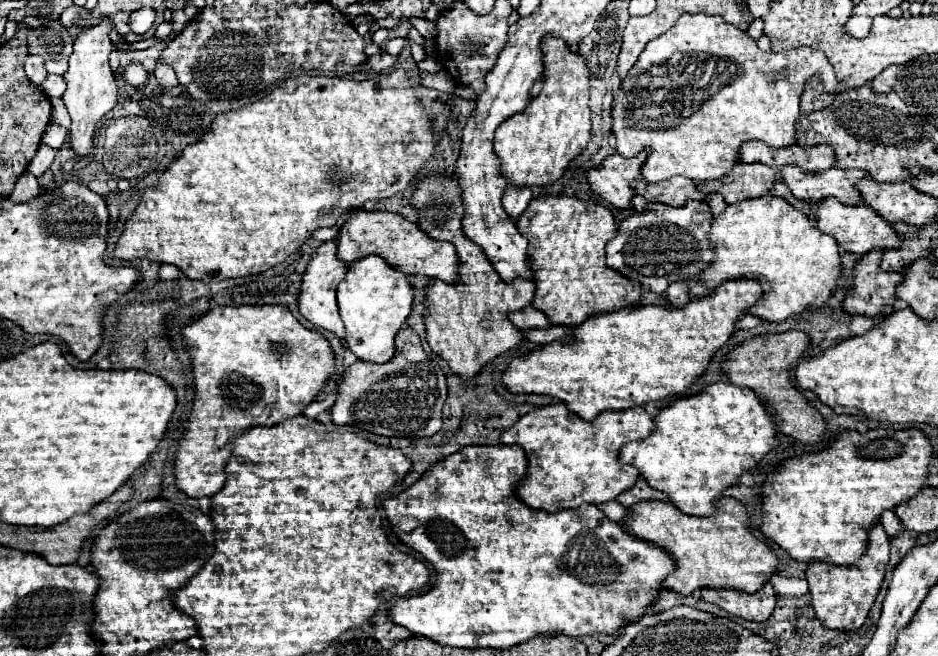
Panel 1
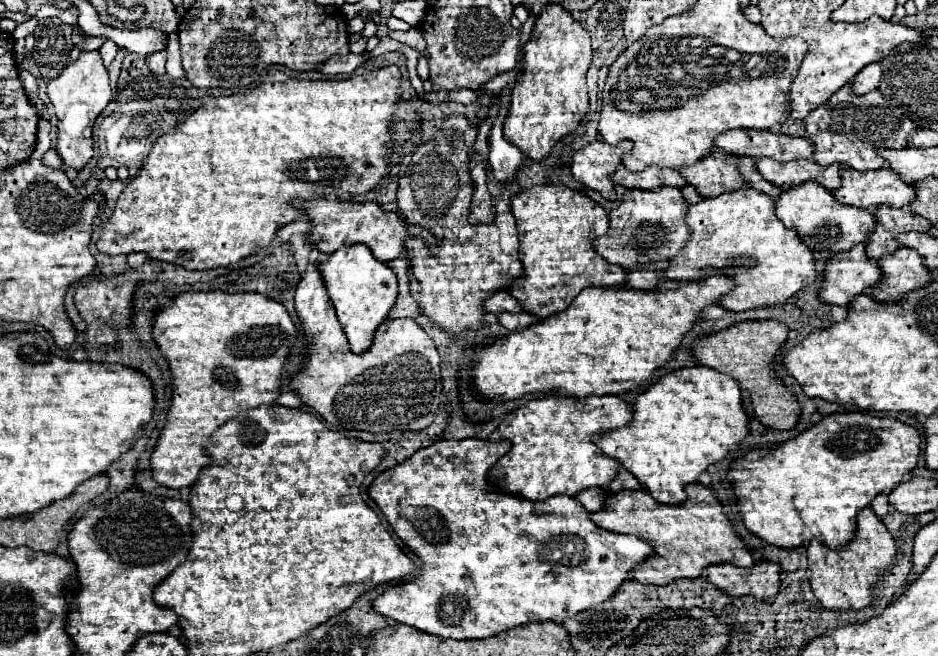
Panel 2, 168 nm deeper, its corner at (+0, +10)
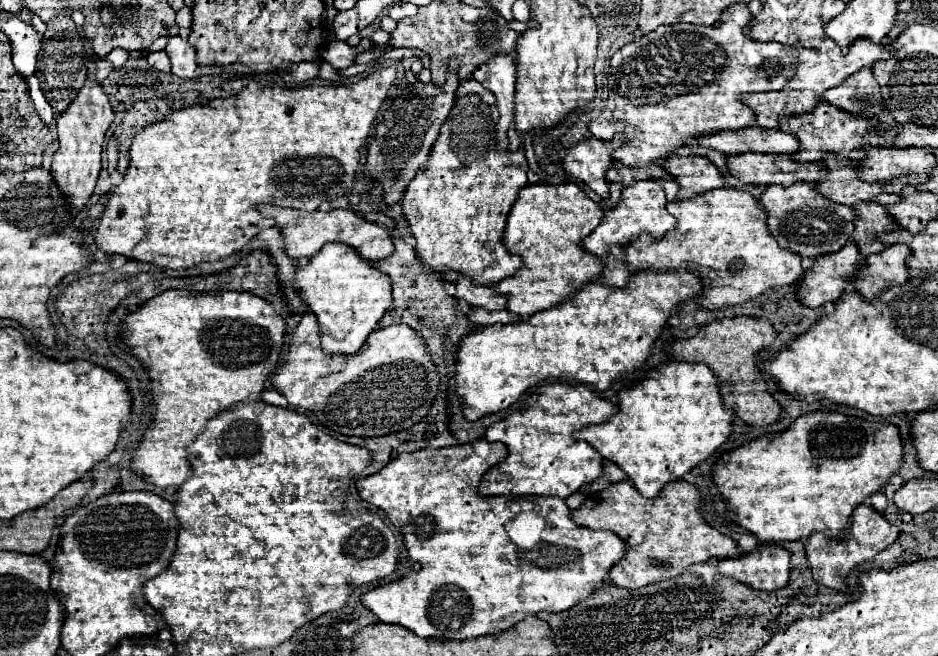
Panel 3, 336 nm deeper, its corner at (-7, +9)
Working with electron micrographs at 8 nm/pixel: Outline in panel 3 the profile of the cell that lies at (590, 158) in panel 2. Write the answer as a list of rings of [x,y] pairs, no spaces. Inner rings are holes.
[[[587,137],[585,141],[581,141],[575,147],[567,149],[565,171],[571,173],[577,181],[583,181],[591,191],[595,191],[603,199],[609,199],[611,193],[609,193],[609,183],[605,179],[605,173],[613,165],[613,157],[611,157],[613,149],[615,149],[615,141],[601,141],[601,139],[595,139],[595,137]]]

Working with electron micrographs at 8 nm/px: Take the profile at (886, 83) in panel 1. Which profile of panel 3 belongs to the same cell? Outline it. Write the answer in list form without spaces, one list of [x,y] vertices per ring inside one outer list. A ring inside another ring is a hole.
[[[861,69],[845,79],[845,83],[839,87],[825,91],[823,101],[859,115],[877,115],[877,111],[883,109],[879,85],[871,69]]]

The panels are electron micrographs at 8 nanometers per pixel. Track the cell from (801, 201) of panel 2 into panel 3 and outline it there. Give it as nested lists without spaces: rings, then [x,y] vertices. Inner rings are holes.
[[[793,183],[791,187],[769,185],[761,195],[761,205],[769,215],[769,231],[777,243],[801,257],[819,257],[839,251],[845,241],[851,241],[855,229],[855,209],[831,203],[817,193],[811,183]]]

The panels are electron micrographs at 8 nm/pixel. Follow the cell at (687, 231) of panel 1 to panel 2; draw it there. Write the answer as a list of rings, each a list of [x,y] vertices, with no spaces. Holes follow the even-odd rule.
[[[662,186],[660,190],[630,188],[622,196],[618,208],[610,210],[610,228],[604,236],[592,242],[592,248],[610,264],[618,264],[626,270],[640,268],[648,262],[664,262],[678,254],[690,238],[690,230],[684,222],[690,204],[682,198],[678,188]]]

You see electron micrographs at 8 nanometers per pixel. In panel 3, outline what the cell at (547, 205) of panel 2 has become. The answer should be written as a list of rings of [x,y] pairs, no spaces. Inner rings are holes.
[[[575,183],[527,185],[519,191],[509,217],[503,241],[511,253],[523,257],[525,267],[517,275],[505,277],[497,287],[509,303],[507,309],[519,317],[551,309],[573,297],[585,283],[601,279],[603,263],[583,249],[583,239],[603,221],[601,207],[589,199]]]

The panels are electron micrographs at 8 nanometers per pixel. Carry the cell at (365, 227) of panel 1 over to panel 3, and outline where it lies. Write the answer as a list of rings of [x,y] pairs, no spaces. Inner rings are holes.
[[[261,207],[263,215],[269,215],[275,219],[277,227],[281,227],[283,235],[285,235],[285,251],[289,257],[293,259],[303,259],[303,257],[313,257],[317,255],[325,243],[345,243],[357,249],[359,255],[363,255],[363,259],[371,259],[371,261],[379,261],[385,259],[389,255],[395,253],[395,245],[393,245],[393,237],[389,233],[389,229],[385,225],[379,223],[371,223],[363,217],[359,217],[353,211],[347,209],[335,209],[335,211],[301,211],[301,209],[289,209],[289,207]]]

